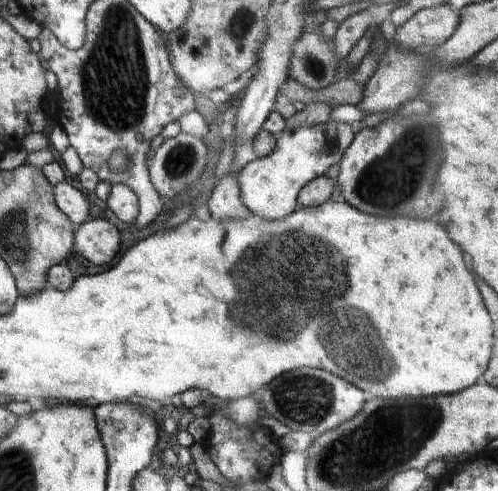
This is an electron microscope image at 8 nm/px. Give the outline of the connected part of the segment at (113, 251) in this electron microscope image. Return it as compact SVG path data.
M108 218L89 219L77 231L76 250L92 264L112 263L122 251L120 227Z

